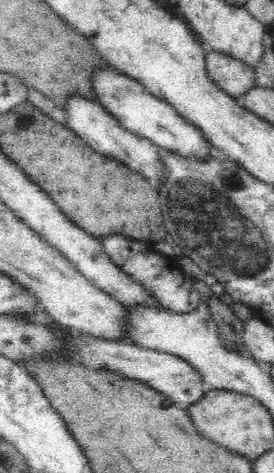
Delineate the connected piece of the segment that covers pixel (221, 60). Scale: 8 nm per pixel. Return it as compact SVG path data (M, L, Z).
M210 51L205 54L207 77L221 90L237 97L255 87L255 67L251 67L228 53Z

